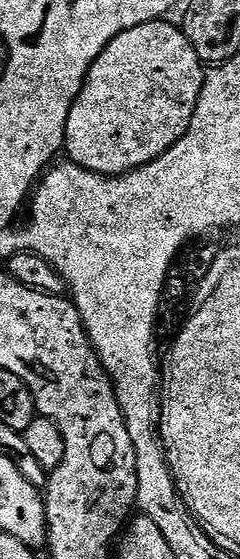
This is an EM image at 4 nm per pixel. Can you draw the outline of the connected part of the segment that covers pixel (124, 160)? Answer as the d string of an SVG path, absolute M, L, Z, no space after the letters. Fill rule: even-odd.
M154 21L152 23L144 23L135 29L127 29L123 33L119 33L119 37L112 39L107 45L107 49L103 49L103 53L95 60L92 69L89 70L89 76L85 78L83 89L79 93L76 101L73 102L73 108L67 117L63 151L64 154L69 154L66 156L72 162L77 163L83 169L94 171L100 175L125 175L129 171L136 171L137 168L147 165L151 161L155 161L163 153L167 153L187 133L187 129L195 117L195 105L199 105L199 93L203 89L206 68L202 64L199 53L195 53L195 49L185 35L184 30L178 24L176 27L175 24L169 22Z

